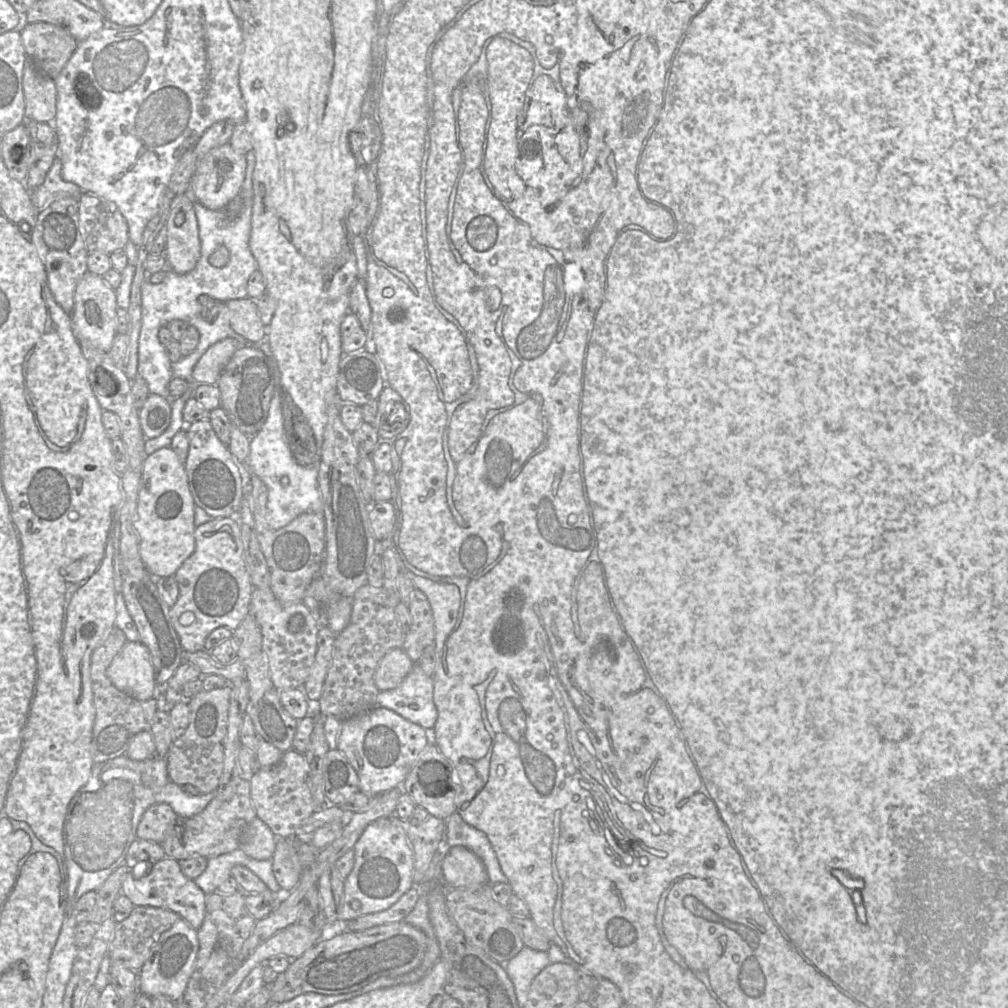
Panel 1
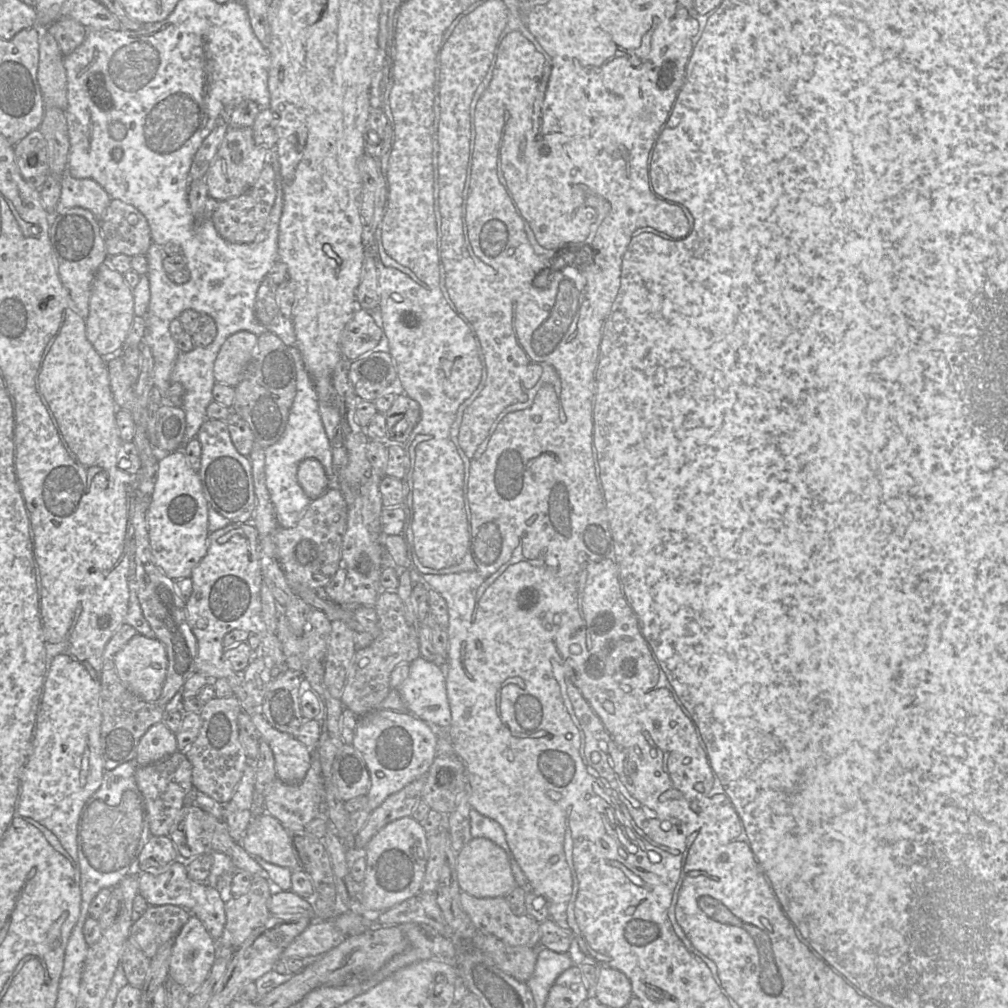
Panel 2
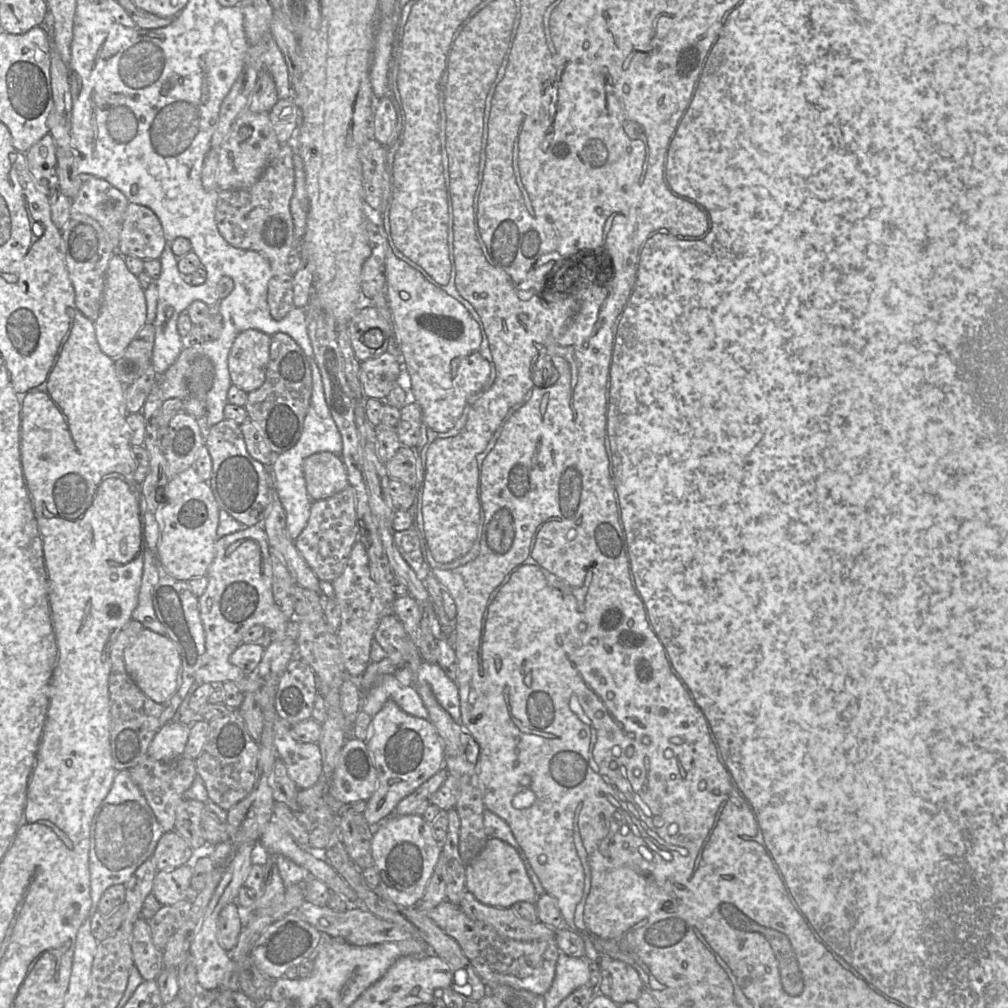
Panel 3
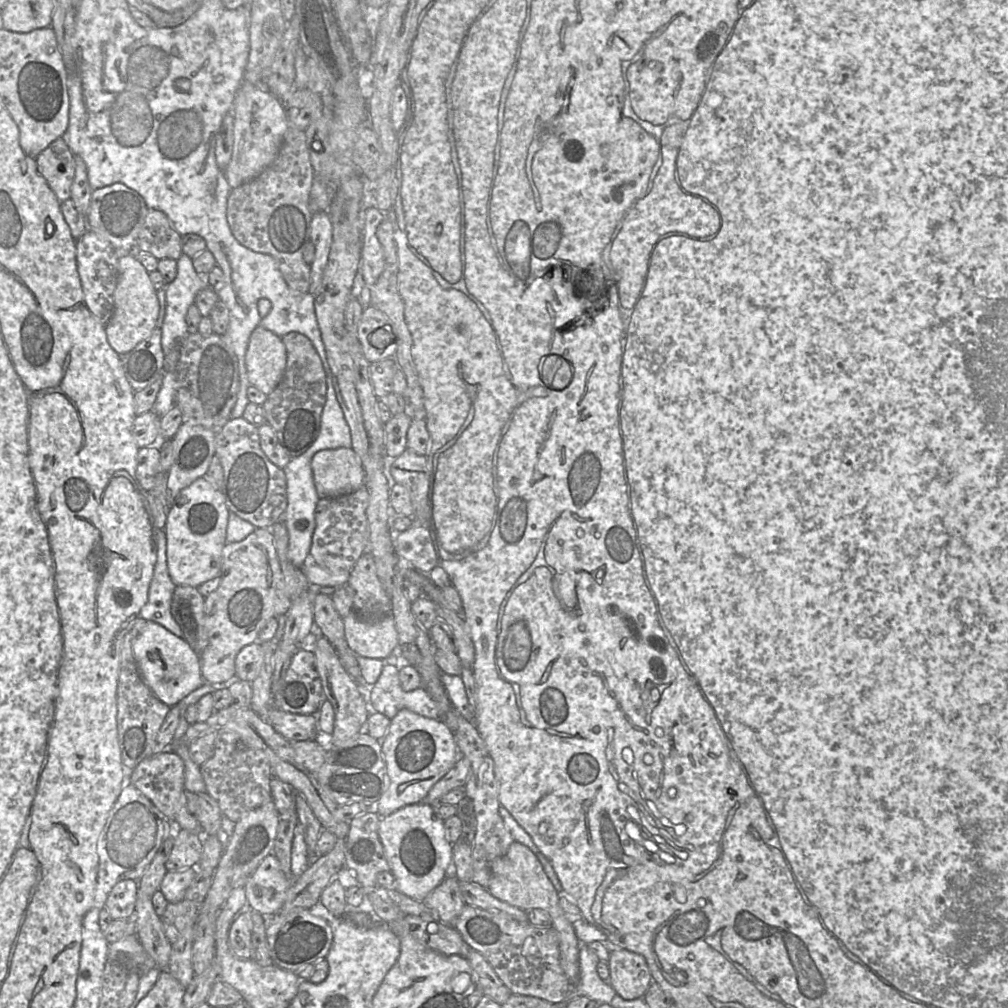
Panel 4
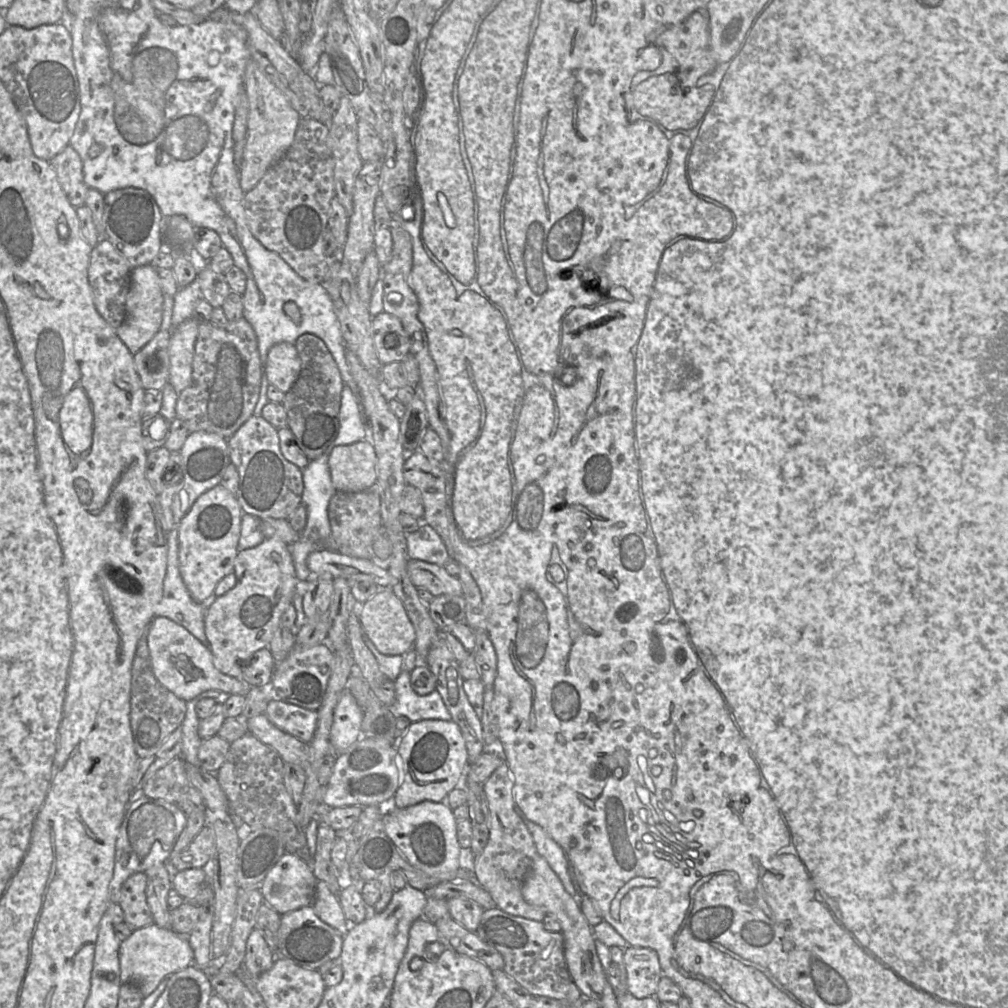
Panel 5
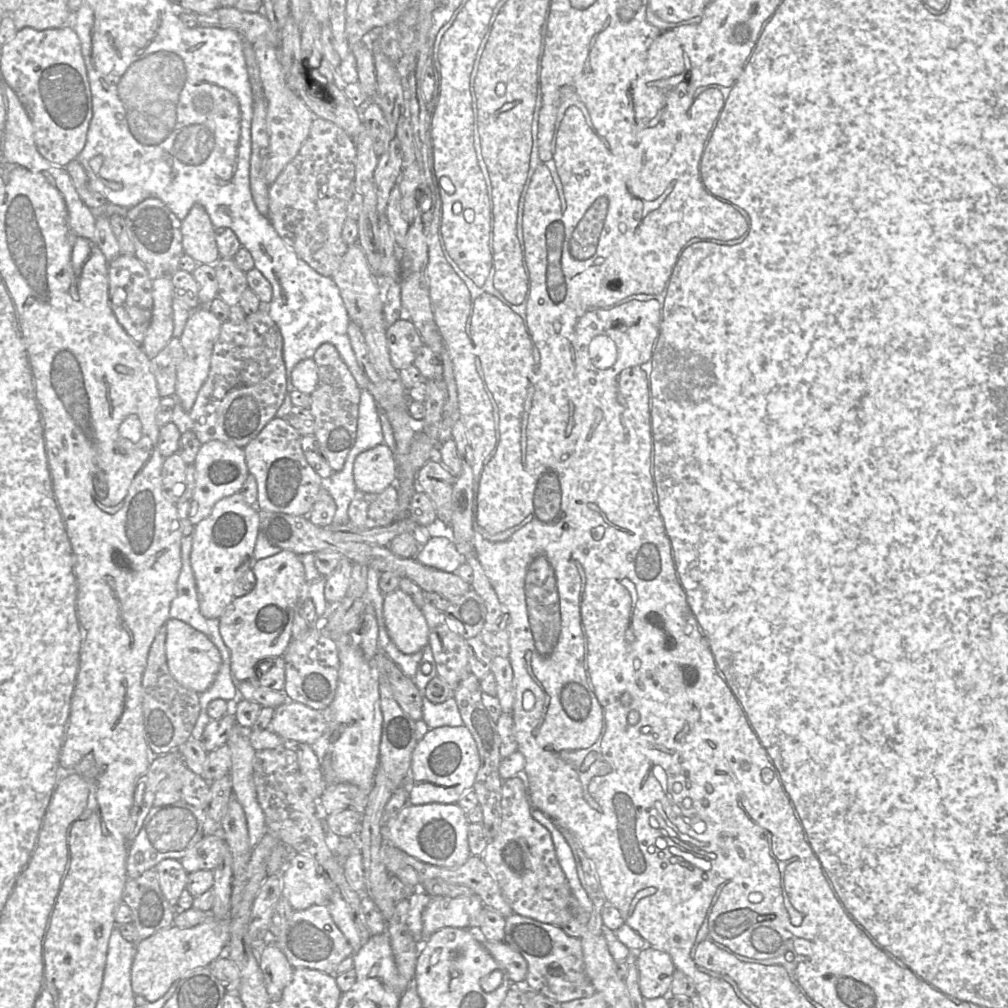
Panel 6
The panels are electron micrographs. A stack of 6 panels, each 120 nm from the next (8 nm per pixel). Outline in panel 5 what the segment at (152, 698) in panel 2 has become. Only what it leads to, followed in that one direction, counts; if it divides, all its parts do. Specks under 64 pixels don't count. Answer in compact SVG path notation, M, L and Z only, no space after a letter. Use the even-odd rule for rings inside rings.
M155 616L147 637L150 664L157 680L178 698L189 701L207 690L218 690L225 695L246 695L250 687L242 679L227 676L214 665L208 648L188 630L165 617Z

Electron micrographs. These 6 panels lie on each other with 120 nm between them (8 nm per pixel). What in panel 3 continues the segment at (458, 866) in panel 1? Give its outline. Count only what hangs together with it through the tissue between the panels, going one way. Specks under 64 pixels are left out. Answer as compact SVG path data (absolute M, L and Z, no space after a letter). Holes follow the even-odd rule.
M489 838L481 852L466 865L466 889L484 904L505 908L521 901L535 904L539 897L519 852L496 838Z

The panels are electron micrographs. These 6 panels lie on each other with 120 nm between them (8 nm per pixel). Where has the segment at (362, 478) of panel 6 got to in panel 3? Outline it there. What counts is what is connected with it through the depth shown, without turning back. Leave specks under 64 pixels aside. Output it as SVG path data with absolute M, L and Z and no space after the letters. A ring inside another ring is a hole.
M318 452L305 458L303 473L312 501L332 497L349 486L343 460L330 452Z

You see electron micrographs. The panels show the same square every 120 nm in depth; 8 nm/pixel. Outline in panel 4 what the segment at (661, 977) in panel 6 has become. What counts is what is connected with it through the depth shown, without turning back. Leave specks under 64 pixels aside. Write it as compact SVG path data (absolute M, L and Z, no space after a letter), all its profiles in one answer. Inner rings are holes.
M617 948L611 951L607 963L610 971L608 983L618 996L625 1000L644 997L653 977L642 955Z

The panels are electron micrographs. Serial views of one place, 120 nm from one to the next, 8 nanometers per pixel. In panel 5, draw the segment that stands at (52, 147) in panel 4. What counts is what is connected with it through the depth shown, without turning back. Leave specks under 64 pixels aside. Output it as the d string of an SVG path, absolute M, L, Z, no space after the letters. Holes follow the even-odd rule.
M68 145L48 162L69 202L75 208L85 206L89 187L84 182L82 160L75 149Z

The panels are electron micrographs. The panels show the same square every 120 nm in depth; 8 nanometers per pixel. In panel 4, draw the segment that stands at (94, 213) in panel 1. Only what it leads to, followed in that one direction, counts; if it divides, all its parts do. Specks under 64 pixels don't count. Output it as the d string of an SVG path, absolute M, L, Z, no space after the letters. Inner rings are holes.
M149 208L138 237L141 252L159 259L177 260L183 255L182 236L161 211Z

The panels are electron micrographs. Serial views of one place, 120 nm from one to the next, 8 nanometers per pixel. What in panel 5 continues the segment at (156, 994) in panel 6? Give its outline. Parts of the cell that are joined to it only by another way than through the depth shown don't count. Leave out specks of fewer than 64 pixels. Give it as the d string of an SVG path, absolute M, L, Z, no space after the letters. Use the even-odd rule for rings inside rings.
M152 924L133 930L131 935L120 943L119 961L121 983L135 985L146 997L163 979L194 965L194 953L187 936L179 935L171 928L160 928Z

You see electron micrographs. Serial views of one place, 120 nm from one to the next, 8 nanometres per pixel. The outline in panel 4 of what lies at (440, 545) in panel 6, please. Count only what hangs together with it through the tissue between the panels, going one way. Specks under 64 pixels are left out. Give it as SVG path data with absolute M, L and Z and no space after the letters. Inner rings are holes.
M412 526L403 532L395 533L393 546L399 558L426 574L438 566L439 558L427 527Z

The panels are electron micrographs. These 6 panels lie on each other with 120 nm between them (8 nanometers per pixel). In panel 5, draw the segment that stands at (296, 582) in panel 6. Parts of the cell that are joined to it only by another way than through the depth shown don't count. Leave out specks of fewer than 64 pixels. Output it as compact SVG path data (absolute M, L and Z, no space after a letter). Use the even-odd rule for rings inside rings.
M265 538L256 547L239 550L233 574L237 579L235 586L208 602L204 626L215 667L227 676L242 679L243 663L256 651L268 647L299 580L289 545L275 538Z

